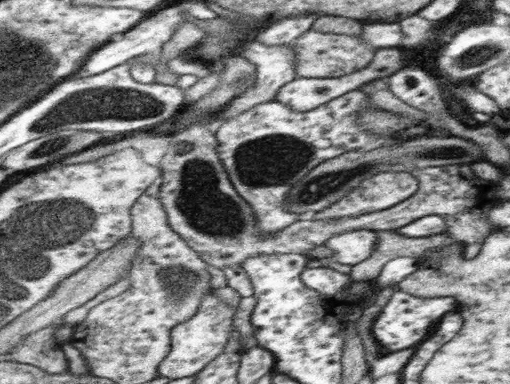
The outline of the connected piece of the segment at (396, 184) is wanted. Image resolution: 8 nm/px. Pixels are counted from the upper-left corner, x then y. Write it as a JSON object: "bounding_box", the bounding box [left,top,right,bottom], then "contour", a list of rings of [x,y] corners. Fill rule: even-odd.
{"bounding_box":[308,172,418,220],"contour":[[[402,172],[382,173],[365,180],[348,196],[330,208],[308,215],[312,220],[331,220],[344,217],[362,216],[372,211],[388,209],[418,191],[418,179]]]}

